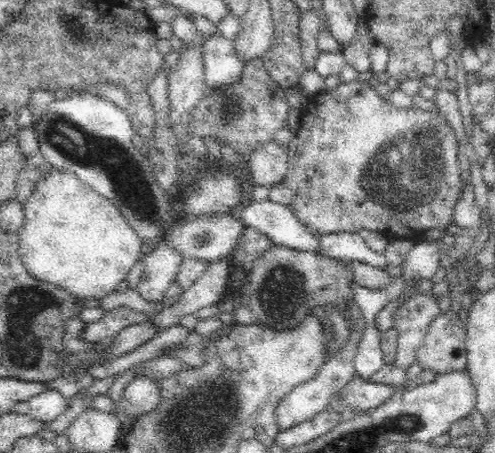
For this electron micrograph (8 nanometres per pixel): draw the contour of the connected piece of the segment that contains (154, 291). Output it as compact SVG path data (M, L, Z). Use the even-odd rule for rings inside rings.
M168 239L146 250L143 257L144 274L137 287L140 297L147 303L161 306L169 286L175 282L181 262L180 255L172 249Z

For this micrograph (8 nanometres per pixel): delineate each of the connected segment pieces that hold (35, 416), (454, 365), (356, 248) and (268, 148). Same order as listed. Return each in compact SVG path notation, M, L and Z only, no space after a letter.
M50 389L30 400L28 415L35 422L40 422L42 426L50 426L60 416L64 416L68 408L70 408L69 398L63 397L55 389Z
M457 307L451 312L440 314L432 322L432 326L430 326L430 330L426 334L426 340L424 340L424 344L422 344L420 350L418 350L417 363L420 365L421 370L430 370L436 376L466 370L466 330L467 328L464 328L459 318Z
M336 233L319 237L323 254L330 259L360 262L386 269L385 256L372 251L358 233Z
M276 141L266 143L247 158L249 175L258 186L282 183L288 165L286 149Z

